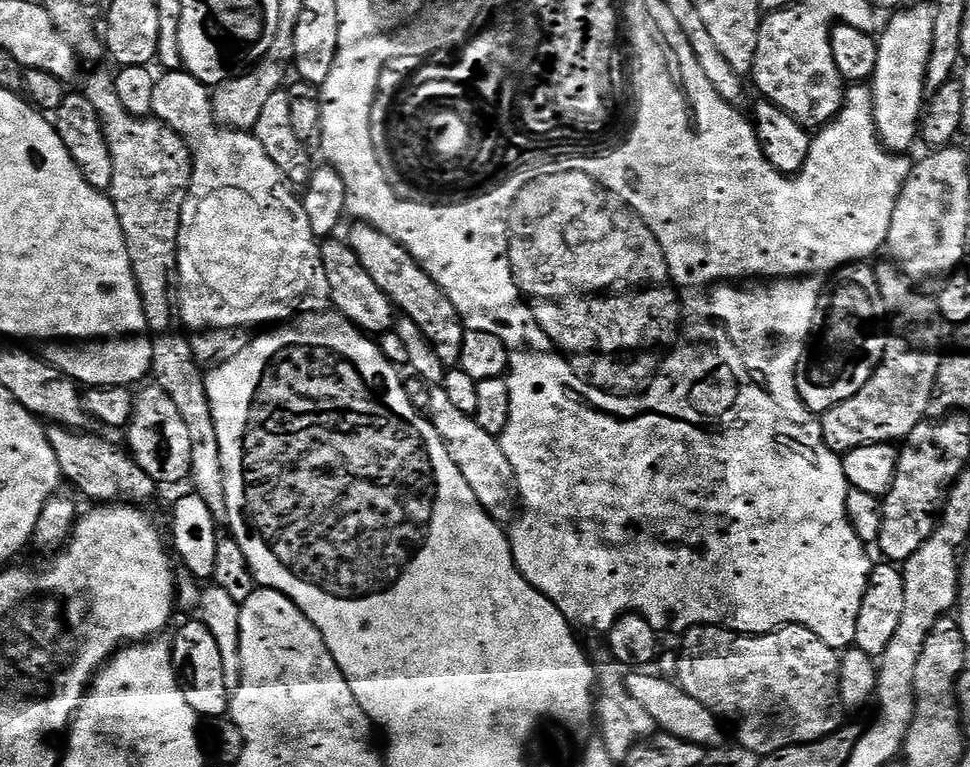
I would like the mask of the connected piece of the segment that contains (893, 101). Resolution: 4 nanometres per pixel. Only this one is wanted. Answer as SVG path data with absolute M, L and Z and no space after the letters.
M931 3L893 11L876 41L878 66L870 81L874 102L872 117L876 123L876 135L889 152L907 153L907 148L917 143L920 134L920 118L926 103L926 66L930 62L930 46L934 46L935 13Z

